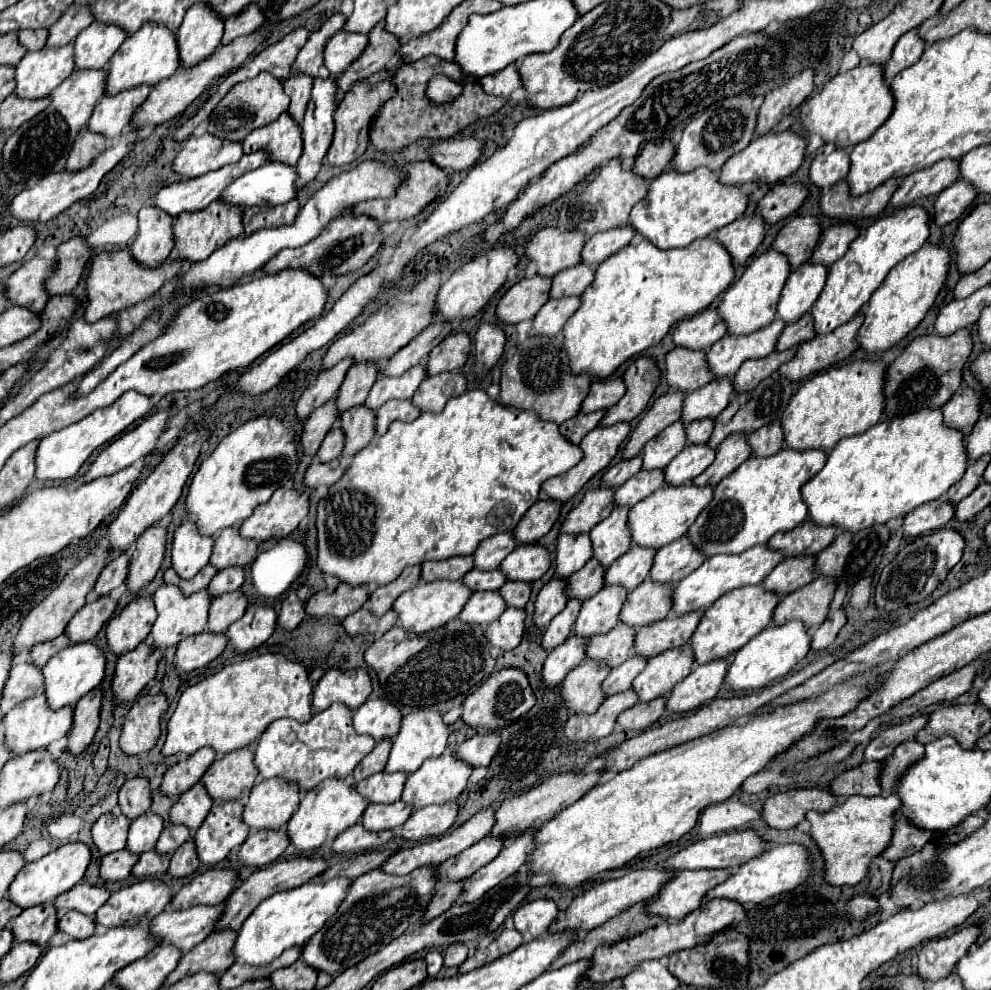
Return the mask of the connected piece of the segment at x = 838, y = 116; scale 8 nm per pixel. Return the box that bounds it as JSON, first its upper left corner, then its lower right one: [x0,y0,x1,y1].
[800,63,890,147]

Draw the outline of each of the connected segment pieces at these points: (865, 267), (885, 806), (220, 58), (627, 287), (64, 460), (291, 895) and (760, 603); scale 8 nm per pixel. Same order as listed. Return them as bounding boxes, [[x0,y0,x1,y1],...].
[[810,205,928,335],[806,795,902,885],[130,31,266,131],[564,237,734,379],[36,391,156,479],[232,877,350,967],[688,585,778,665]]

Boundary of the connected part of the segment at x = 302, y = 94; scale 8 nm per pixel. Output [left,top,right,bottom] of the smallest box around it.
[282,73,312,123]

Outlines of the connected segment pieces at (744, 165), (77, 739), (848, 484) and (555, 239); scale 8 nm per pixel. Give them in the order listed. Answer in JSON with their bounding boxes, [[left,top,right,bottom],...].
[[718,131,806,185],[66,687,102,755],[802,409,968,533],[524,229,584,277]]

